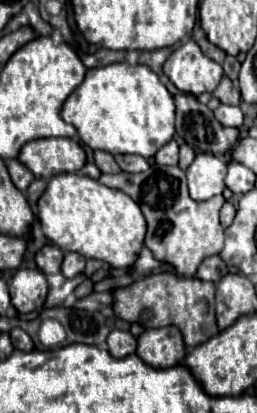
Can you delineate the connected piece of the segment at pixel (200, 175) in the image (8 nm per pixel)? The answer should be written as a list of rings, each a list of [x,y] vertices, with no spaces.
[[[199,153],[191,167],[187,169],[189,193],[195,201],[211,199],[213,195],[221,195],[225,189],[227,163],[215,155]]]

